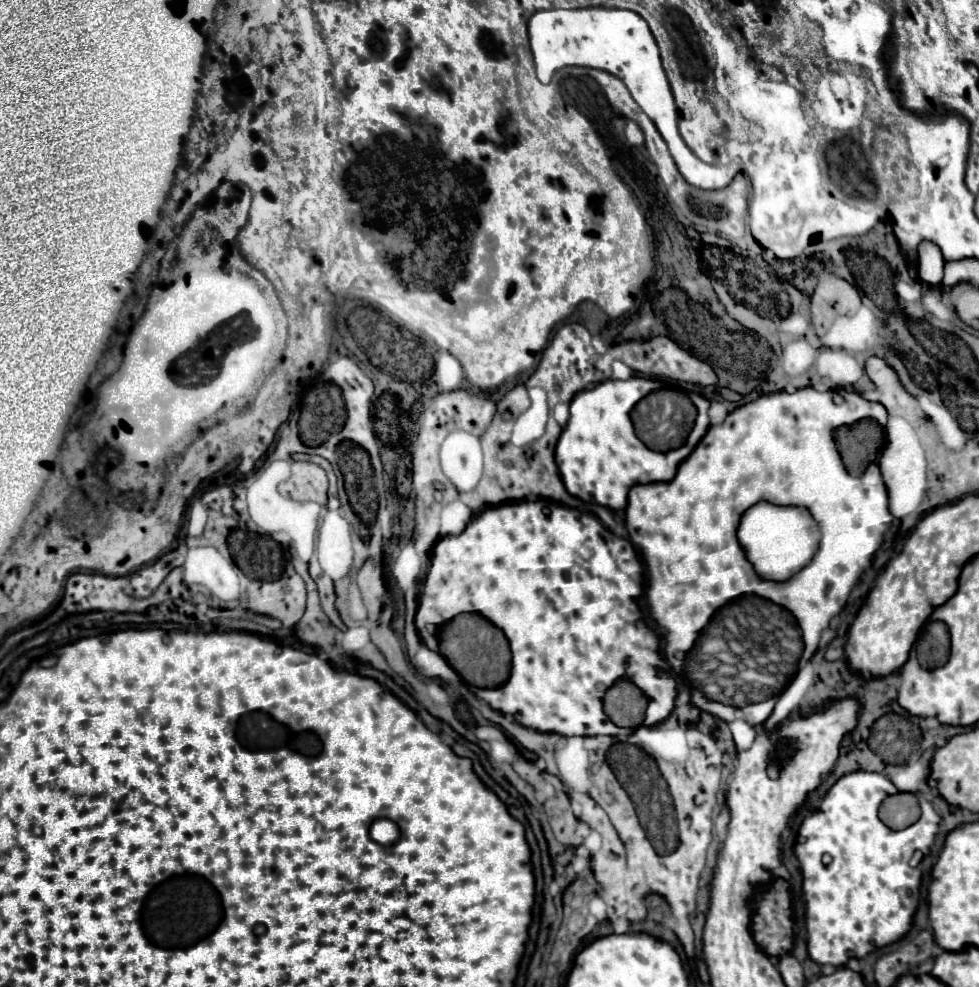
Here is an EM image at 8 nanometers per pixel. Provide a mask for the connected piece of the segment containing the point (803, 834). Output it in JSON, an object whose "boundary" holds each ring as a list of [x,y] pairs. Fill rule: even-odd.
{"boundary":[[[857,770],[845,774],[823,796],[821,808],[809,814],[799,826],[795,858],[799,860],[799,868],[803,874],[807,952],[817,964],[843,966],[849,958],[863,958],[877,948],[897,942],[911,928],[911,918],[919,900],[921,868],[911,868],[909,860],[915,850],[930,850],[941,818],[937,816],[933,806],[925,798],[921,798],[921,818],[905,830],[889,830],[883,822],[879,822],[877,808],[885,796],[895,792],[899,790],[893,786],[893,782],[879,772]],[[823,854],[829,854],[833,862],[825,866],[821,862]]]}

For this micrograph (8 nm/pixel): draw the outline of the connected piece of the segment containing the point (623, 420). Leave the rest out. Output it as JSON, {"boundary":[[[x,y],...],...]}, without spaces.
{"boundary":[[[633,376],[629,380],[607,380],[607,382],[601,382],[601,384],[595,384],[591,388],[585,388],[581,390],[569,404],[569,422],[567,426],[563,428],[561,432],[561,438],[557,442],[557,448],[555,448],[555,460],[557,460],[557,466],[559,466],[559,472],[561,472],[561,480],[567,488],[569,494],[581,498],[583,502],[595,502],[595,504],[601,504],[605,508],[611,508],[611,510],[623,510],[627,506],[627,492],[631,486],[635,484],[649,484],[649,482],[669,482],[673,480],[673,476],[677,474],[677,468],[679,464],[693,452],[693,448],[697,446],[697,442],[705,436],[707,428],[710,426],[709,414],[707,410],[710,407],[710,401],[707,398],[703,398],[702,395],[692,392],[692,402],[697,408],[697,418],[695,420],[693,430],[691,434],[687,436],[687,442],[685,446],[677,448],[677,450],[671,450],[667,454],[663,452],[653,452],[649,450],[633,432],[633,424],[631,424],[631,418],[629,418],[629,412],[631,408],[643,398],[647,396],[649,392],[653,390],[659,390],[663,384],[659,380],[653,380],[653,378],[643,378],[643,376]]]}

